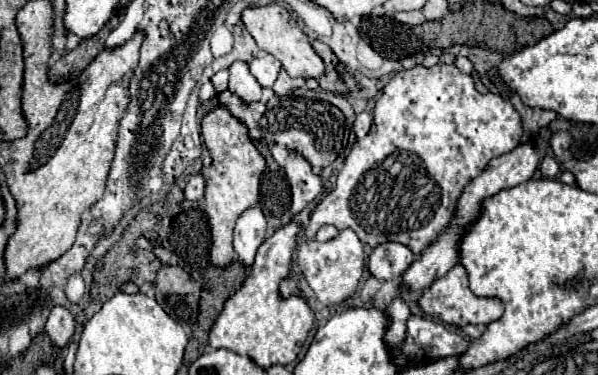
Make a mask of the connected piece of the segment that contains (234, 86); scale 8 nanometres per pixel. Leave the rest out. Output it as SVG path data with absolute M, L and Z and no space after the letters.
M235 61L229 67L229 91L239 95L245 103L255 103L261 99L261 85L251 75L245 61Z

